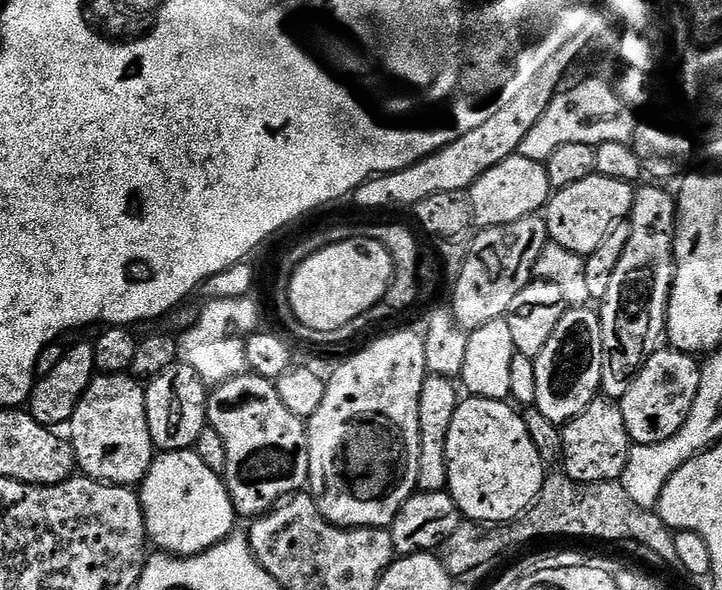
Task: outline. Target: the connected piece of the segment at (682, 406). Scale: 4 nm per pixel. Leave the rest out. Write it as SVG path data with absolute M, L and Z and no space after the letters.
M664 346L644 363L644 369L636 375L636 381L618 402L622 418L626 418L626 430L632 444L659 448L662 444L671 443L683 430L700 389L701 365L692 360L695 359L691 355Z

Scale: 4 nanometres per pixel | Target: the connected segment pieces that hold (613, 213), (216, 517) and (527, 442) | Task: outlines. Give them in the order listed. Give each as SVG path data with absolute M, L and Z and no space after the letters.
M604 178L599 182L601 184L592 182L579 190L569 191L561 195L564 197L560 201L557 199L551 205L547 213L548 228L546 227L551 243L562 246L562 250L570 250L587 258L595 255L596 251L612 237L612 233L631 217L637 189L621 180Z
M169 451L155 461L146 483L139 489L148 526L148 539L161 553L177 558L198 557L233 535L238 513L221 473L210 470L195 451Z
M461 399L448 431L447 491L461 513L484 526L508 526L519 521L540 499L546 469L530 438L527 419L502 400Z

